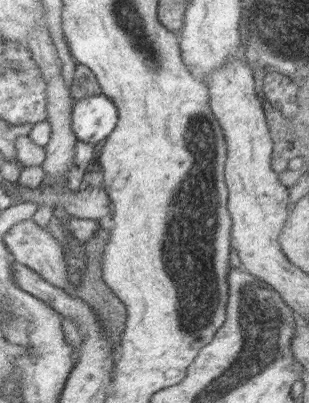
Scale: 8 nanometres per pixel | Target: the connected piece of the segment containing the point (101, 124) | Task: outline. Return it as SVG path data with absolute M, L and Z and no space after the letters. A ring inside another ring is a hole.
M103 93L79 99L71 116L77 139L97 147L113 132L118 121L114 101Z

